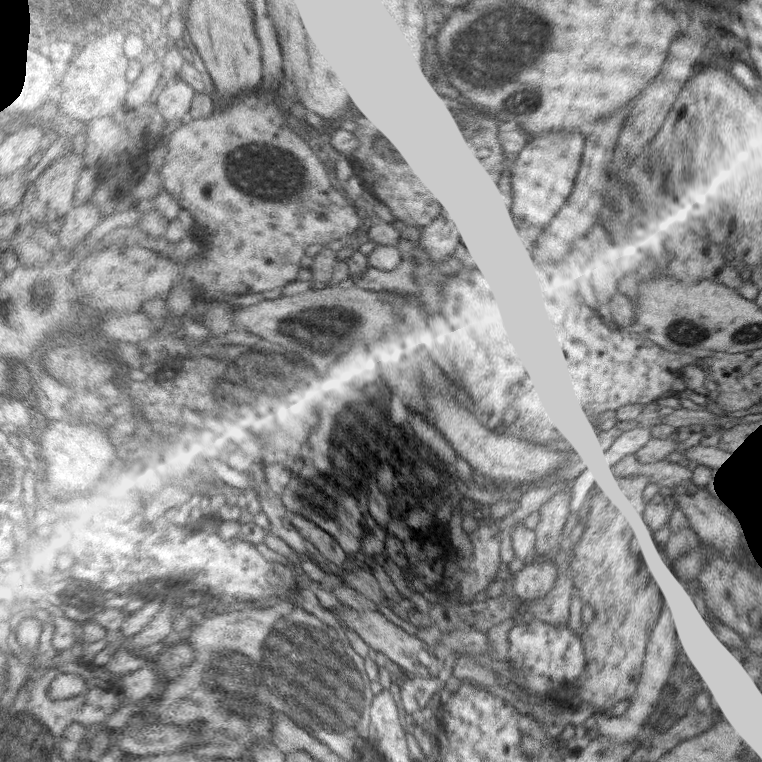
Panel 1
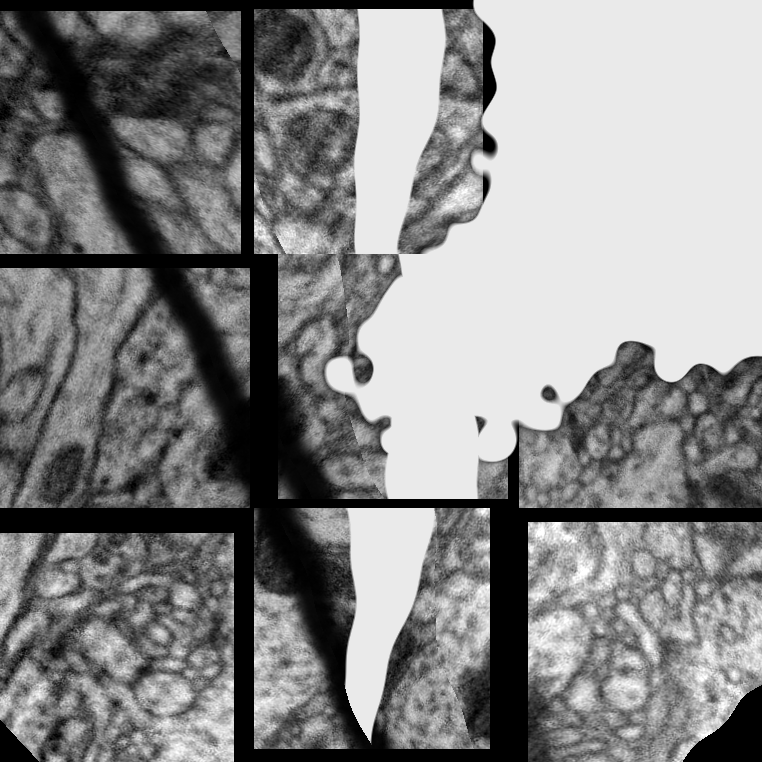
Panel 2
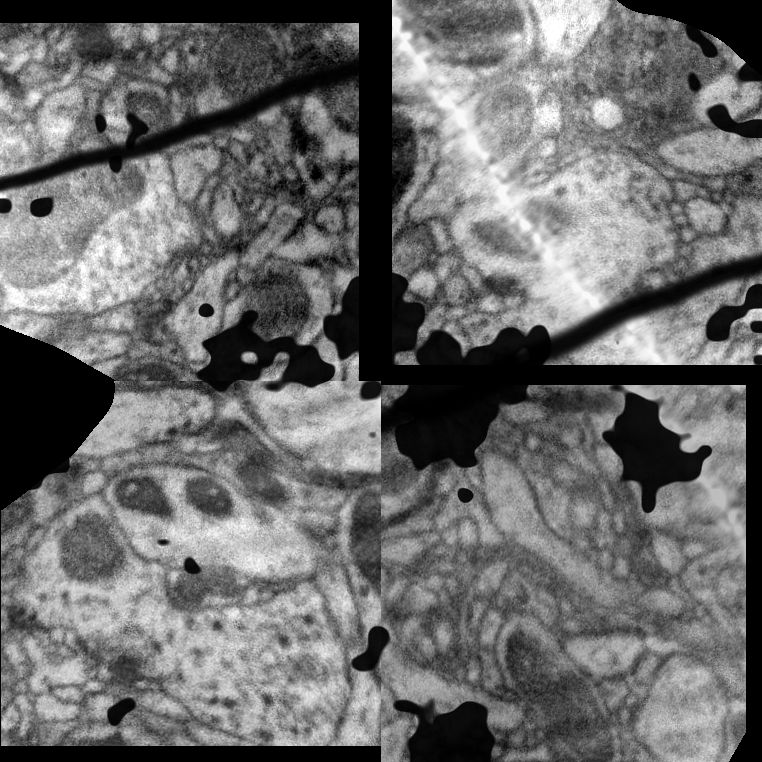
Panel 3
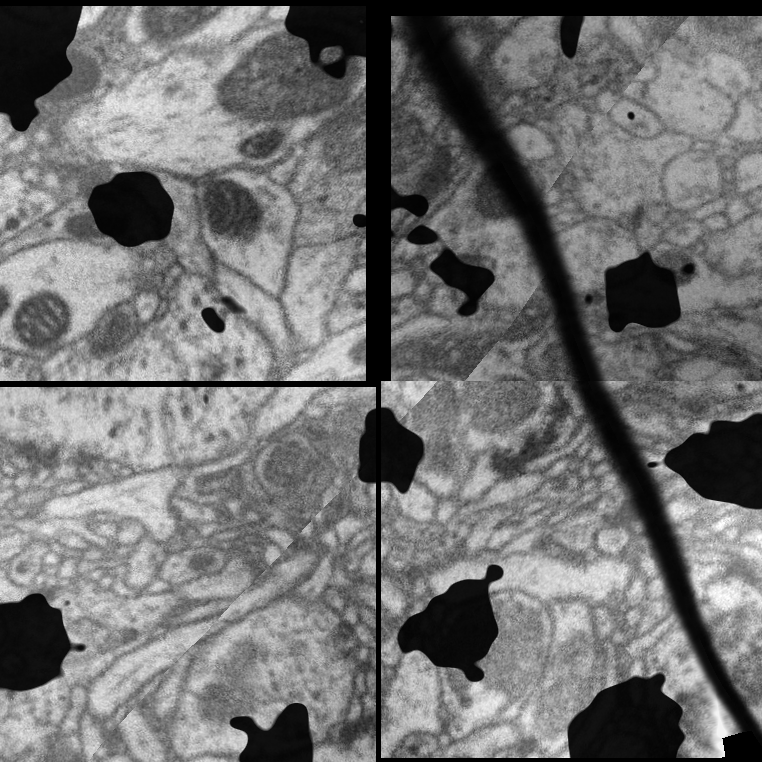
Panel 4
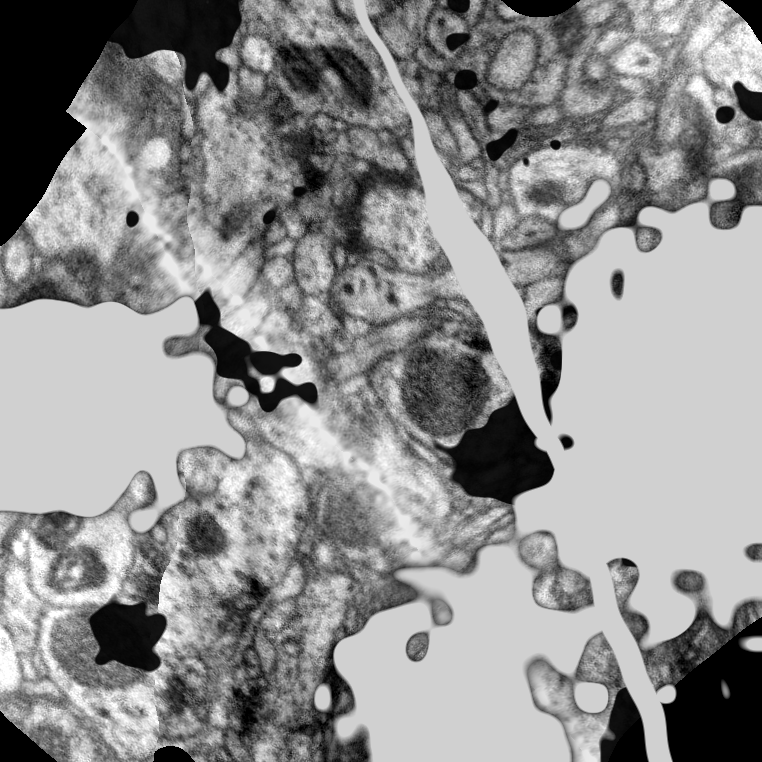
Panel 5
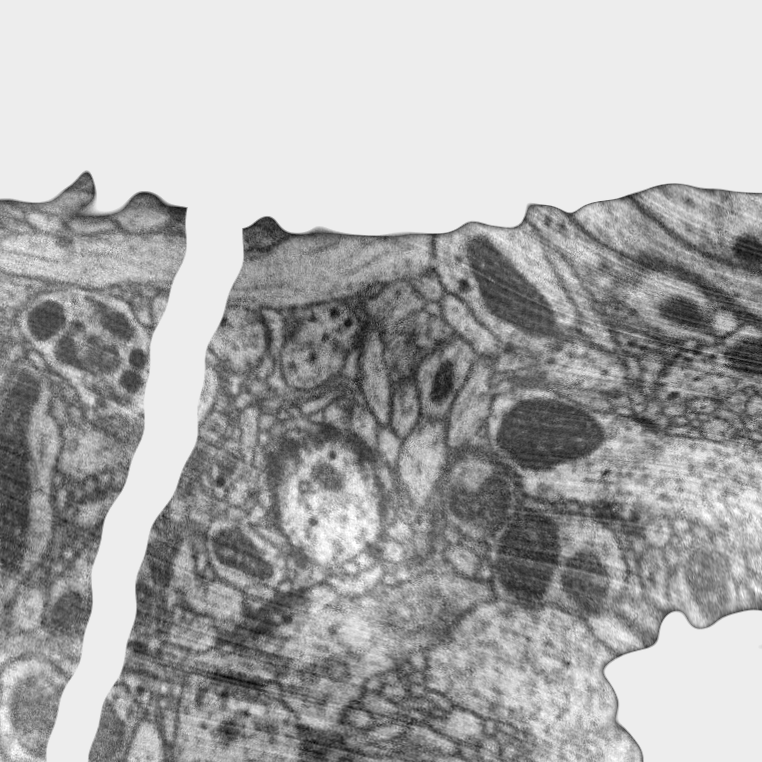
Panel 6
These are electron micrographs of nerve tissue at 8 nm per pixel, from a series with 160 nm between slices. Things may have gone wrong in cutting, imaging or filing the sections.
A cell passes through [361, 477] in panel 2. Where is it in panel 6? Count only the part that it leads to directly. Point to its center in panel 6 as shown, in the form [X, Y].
[405, 414]

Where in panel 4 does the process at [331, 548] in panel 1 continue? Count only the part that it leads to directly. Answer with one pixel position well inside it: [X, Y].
[514, 486]

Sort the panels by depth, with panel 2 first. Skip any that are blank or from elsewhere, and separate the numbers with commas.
2, 6, 5, 3, 4, 1

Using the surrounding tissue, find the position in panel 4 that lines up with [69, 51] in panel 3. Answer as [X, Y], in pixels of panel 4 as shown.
[112, 551]

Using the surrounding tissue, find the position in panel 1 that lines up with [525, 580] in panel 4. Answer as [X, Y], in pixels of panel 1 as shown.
[282, 602]

